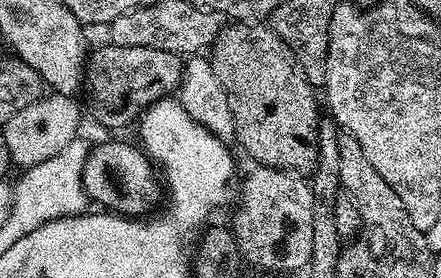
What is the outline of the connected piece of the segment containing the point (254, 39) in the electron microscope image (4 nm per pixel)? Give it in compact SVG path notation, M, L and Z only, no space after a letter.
M228 23L210 46L210 60L214 75L218 75L222 83L222 91L226 91L226 103L230 103L230 111L234 115L235 140L240 141L241 147L256 160L255 164L266 169L311 170L316 164L322 114L316 106L317 90L309 83L288 44L267 24Z

